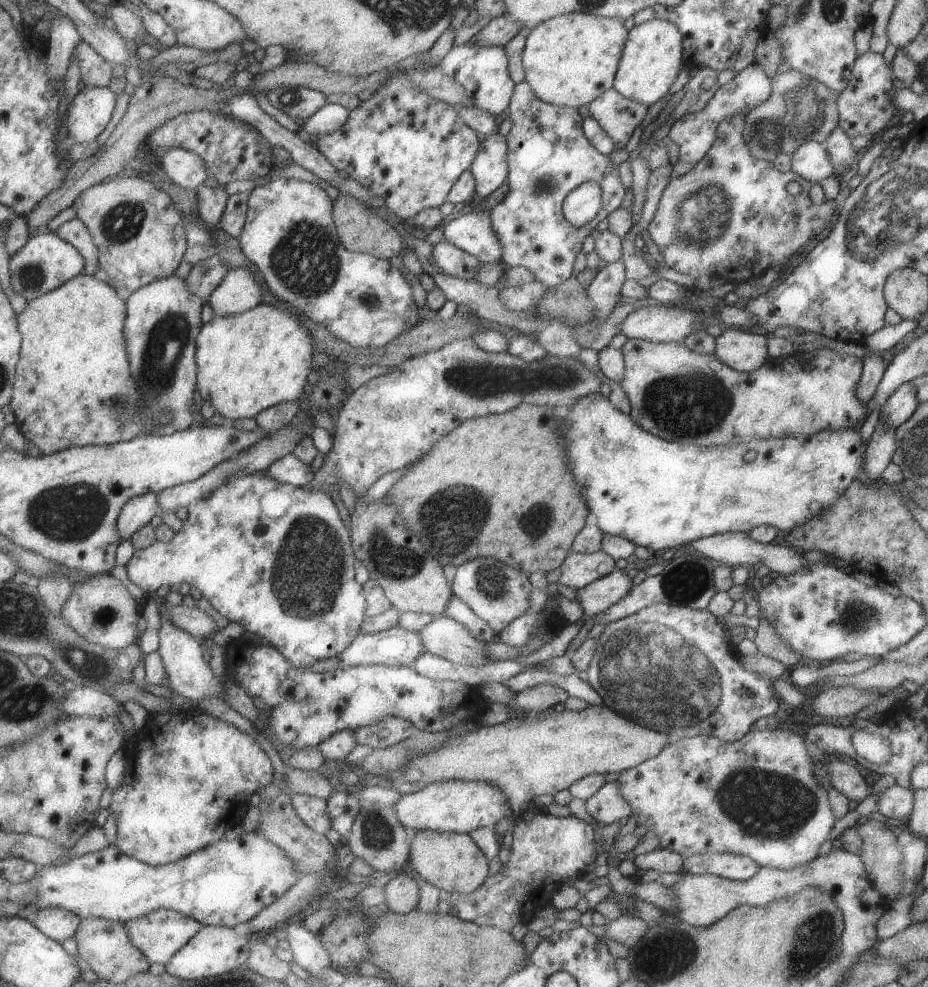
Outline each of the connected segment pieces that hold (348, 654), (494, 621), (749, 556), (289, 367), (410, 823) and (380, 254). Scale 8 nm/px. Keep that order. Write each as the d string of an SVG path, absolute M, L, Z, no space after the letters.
M392 627L375 633L359 634L355 642L337 658L341 667L381 664L409 666L426 652L421 636L403 627Z
M479 556L457 567L450 588L451 593L485 621L494 634L499 634L511 620L519 614L525 614L529 609L529 594L532 587L528 582L528 575L495 558Z
M725 532L697 538L691 546L703 556L717 561L718 564L727 565L729 568L746 566L753 570L757 566L765 565L771 573L791 575L801 571L808 564L803 554L797 549L781 546L781 544L755 543L747 536L747 533L741 532Z
M266 301L235 316L215 316L213 322L204 324L198 337L198 391L202 400L209 401L227 423L237 419L255 419L267 408L288 401L303 401L305 386L317 365L313 362L315 348L314 325L297 311L273 301Z
M447 780L429 784L415 793L400 795L391 806L402 827L410 832L447 832L469 834L480 827L494 827L505 816L511 816L507 796L487 782Z
M339 195L334 202L334 220L343 237L343 245L349 251L386 260L395 258L398 254L403 255L405 244L402 235L382 215L375 214L375 210L371 210L369 206L363 206L363 202L359 202L355 196Z

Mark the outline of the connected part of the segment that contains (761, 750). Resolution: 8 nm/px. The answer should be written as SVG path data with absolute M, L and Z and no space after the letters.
M777 728L777 730L749 730L734 742L725 742L725 740L704 735L678 739L667 744L654 758L622 771L617 782L623 800L627 800L627 803L631 806L630 814L635 814L637 824L639 826L644 824L645 830L653 832L659 838L658 849L675 852L682 858L697 854L739 854L739 856L751 858L760 868L791 870L795 866L809 864L813 858L817 858L819 847L827 840L829 832L836 822L829 806L827 792L817 784L815 775L813 777L813 764L805 748L804 736L795 734L793 730L789 730L789 728L783 728L783 730L781 728Z

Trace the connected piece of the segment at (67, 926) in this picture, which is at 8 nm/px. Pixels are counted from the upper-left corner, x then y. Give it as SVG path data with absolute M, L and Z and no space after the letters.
M63 908L43 909L36 920L38 928L41 928L49 938L61 943L67 938L76 936L81 922L79 916Z

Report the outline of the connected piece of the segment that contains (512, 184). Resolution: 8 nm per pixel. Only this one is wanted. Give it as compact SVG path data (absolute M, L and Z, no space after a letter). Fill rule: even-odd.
M524 81L514 84L514 90L508 105L508 110L506 115L507 118L512 122L511 130L504 137L506 139L507 144L507 187L509 188L509 192L504 199L504 201L499 202L499 205L496 205L493 209L489 211L489 218L491 222L491 228L493 228L493 232L495 232L495 236L497 236L497 240L499 240L499 246L501 246L501 262L506 267L522 267L527 268L533 276L535 276L535 281L543 284L543 286L547 286L549 291L554 291L555 289L560 288L564 283L571 278L571 272L573 272L573 262L577 253L581 251L581 246L584 239L590 234L591 230L595 229L597 224L605 219L613 210L616 210L622 203L623 197L626 193L623 185L621 184L618 177L617 166L613 165L610 161L608 155L600 154L588 141L587 138L583 135L582 132L582 119L578 114L577 108L551 105L536 98L536 95L533 93L531 86ZM585 182L595 182L600 187L601 190L601 210L597 212L597 215L593 220L587 222L585 226L581 226L581 228L575 228L567 222L562 214L562 203L565 199L565 196L572 192L577 186Z

